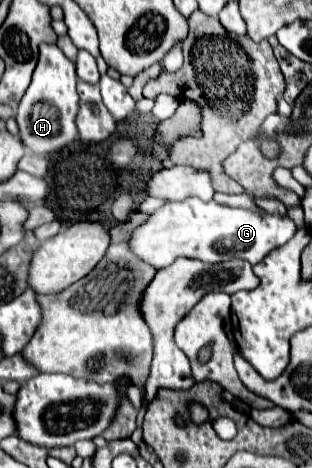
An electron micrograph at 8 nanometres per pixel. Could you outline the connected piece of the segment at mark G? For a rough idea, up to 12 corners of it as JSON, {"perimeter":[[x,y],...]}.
{"perimeter":[[166,203],[130,245],[156,269],[178,257],[256,265],[288,243],[288,215]]}

